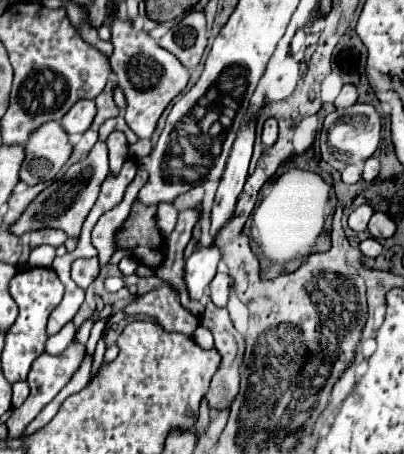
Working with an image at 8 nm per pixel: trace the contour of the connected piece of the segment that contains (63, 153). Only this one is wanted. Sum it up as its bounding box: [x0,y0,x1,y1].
[20,121,72,185]

